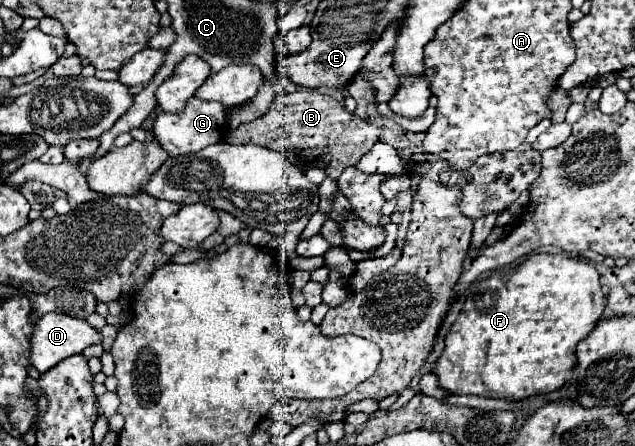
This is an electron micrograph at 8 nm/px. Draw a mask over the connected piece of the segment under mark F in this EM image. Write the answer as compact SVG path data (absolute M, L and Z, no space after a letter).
M531 254L511 272L495 272L477 288L467 292L463 310L455 320L445 350L437 360L441 386L451 394L475 394L483 398L525 400L535 394L549 394L571 380L577 364L577 344L595 328L603 316L607 298L599 284L599 272L593 264L573 260L563 254Z

